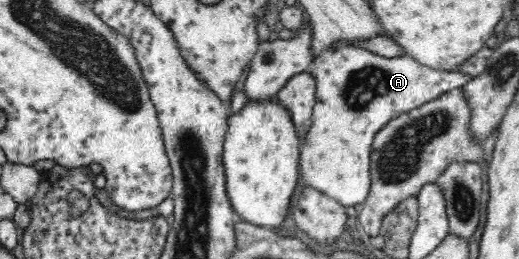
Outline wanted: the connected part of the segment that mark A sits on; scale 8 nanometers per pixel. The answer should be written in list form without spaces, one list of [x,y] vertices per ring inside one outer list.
[[[349,44],[324,49],[315,57],[310,71],[316,79],[316,102],[311,127],[300,143],[299,170],[307,186],[314,187],[345,207],[363,203],[368,196],[371,185],[371,145],[381,127],[399,113],[419,108],[440,97],[441,93],[465,85],[471,78],[457,71],[433,69],[417,61],[409,53],[389,59]]]

